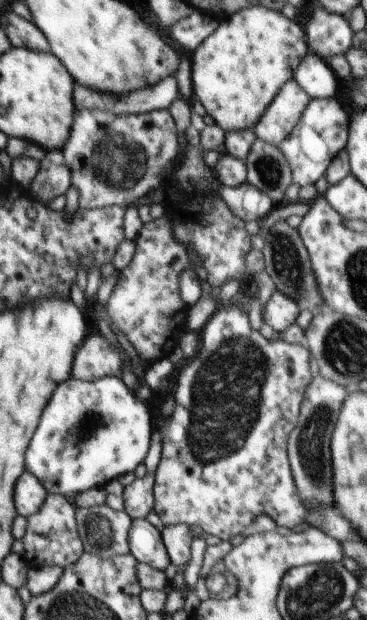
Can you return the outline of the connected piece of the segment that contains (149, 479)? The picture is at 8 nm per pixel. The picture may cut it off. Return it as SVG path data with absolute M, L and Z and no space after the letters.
M155 472L148 473L143 478L137 478L123 488L125 511L133 519L145 519L152 512L155 505L154 483Z

